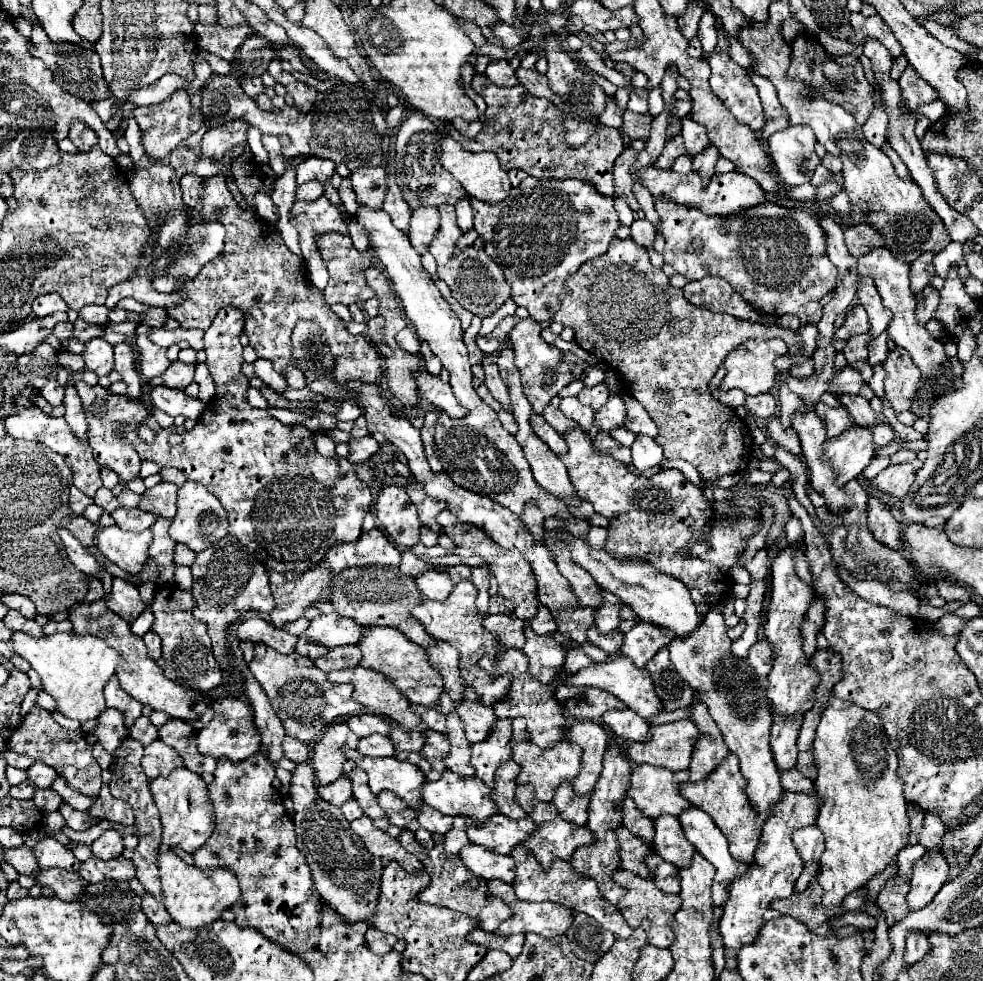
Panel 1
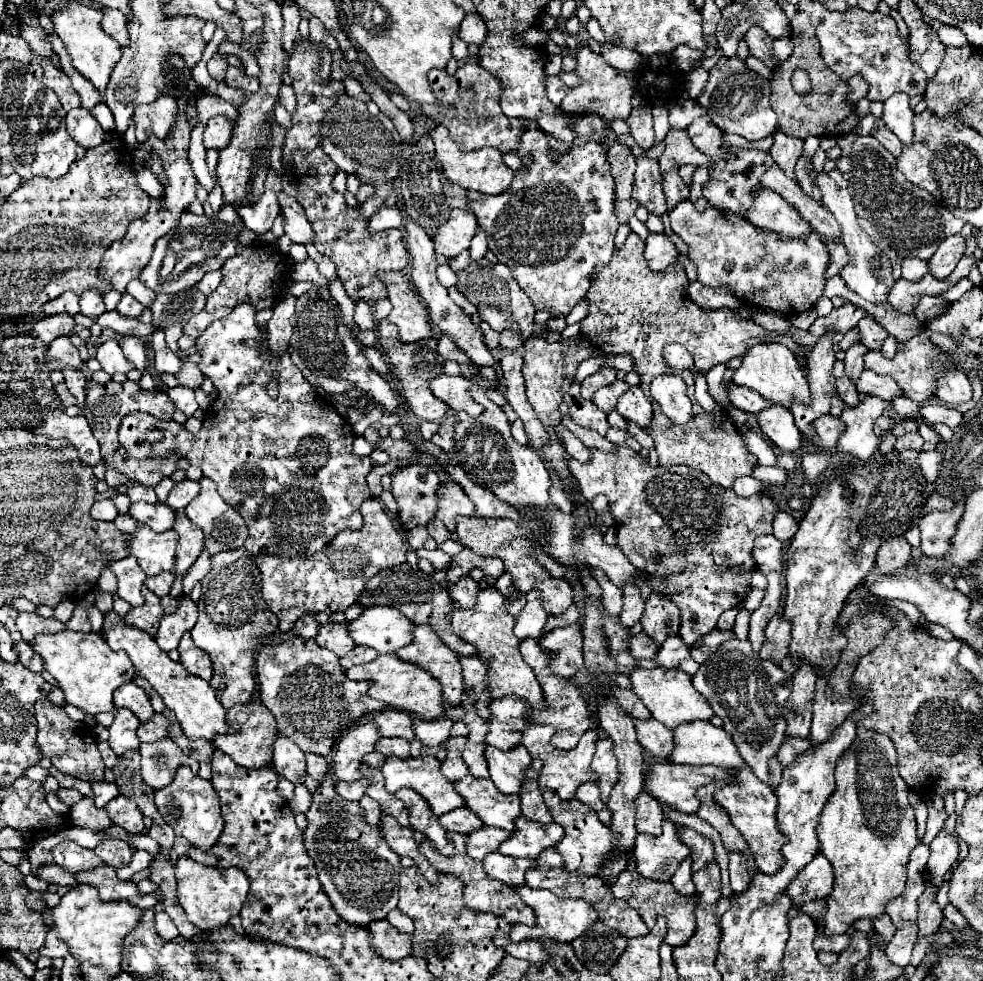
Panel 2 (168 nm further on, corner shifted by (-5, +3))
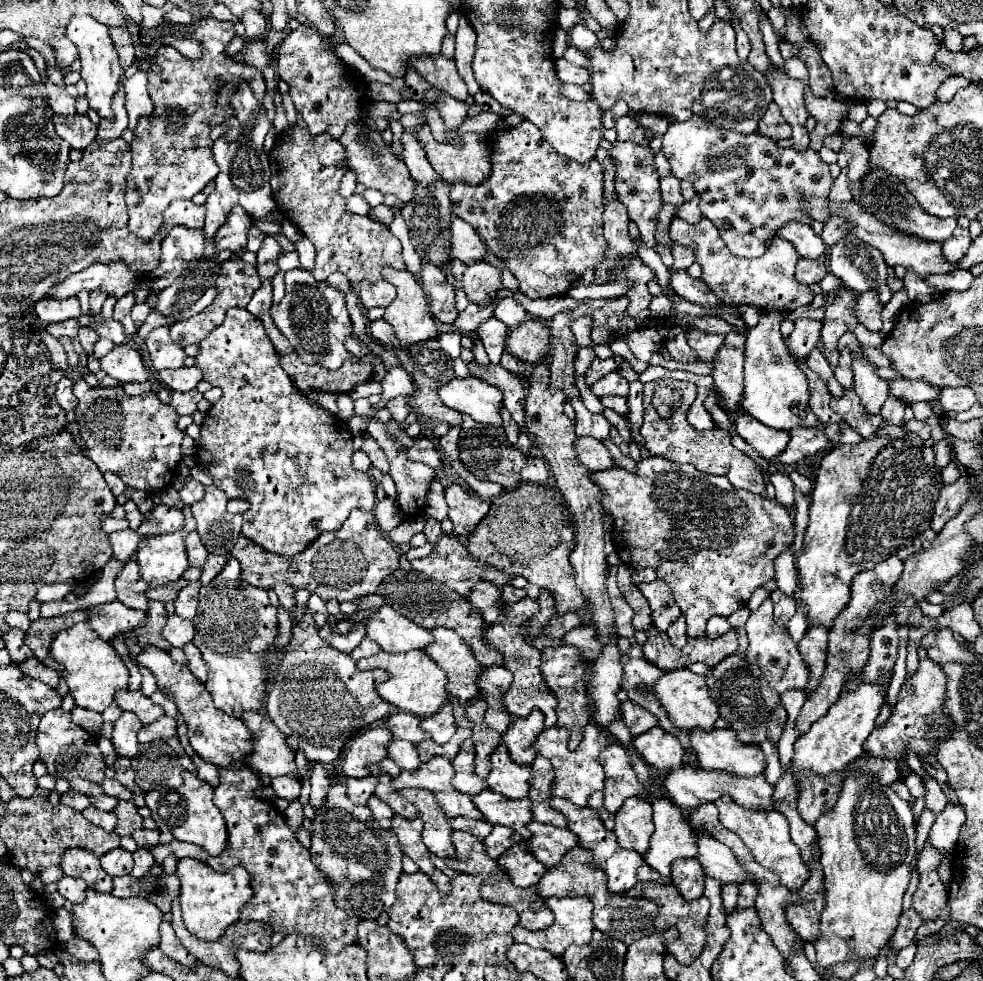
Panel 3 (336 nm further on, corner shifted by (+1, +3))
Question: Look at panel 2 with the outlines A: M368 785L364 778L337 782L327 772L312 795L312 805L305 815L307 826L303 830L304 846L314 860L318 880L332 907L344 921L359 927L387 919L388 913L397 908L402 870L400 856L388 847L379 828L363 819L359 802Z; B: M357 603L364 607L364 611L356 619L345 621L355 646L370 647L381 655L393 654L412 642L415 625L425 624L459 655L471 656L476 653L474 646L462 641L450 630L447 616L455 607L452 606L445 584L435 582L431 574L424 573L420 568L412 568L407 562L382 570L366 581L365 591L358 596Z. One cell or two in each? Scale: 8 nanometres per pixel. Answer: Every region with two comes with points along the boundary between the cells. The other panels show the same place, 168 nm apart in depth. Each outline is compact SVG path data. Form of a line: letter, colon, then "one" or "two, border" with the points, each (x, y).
A: two, border (336, 781), (334, 789), (341, 796), (349, 801), (358, 802)
B: two, border (364, 608), (371, 605), (393, 606), (415, 624)

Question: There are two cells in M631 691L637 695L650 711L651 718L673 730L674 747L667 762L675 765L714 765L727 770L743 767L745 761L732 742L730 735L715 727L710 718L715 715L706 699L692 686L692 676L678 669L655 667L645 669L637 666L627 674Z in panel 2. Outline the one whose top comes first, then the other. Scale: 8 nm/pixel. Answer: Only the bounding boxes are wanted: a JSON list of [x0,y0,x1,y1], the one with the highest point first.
[[627,666,715,729],[665,720,745,770]]

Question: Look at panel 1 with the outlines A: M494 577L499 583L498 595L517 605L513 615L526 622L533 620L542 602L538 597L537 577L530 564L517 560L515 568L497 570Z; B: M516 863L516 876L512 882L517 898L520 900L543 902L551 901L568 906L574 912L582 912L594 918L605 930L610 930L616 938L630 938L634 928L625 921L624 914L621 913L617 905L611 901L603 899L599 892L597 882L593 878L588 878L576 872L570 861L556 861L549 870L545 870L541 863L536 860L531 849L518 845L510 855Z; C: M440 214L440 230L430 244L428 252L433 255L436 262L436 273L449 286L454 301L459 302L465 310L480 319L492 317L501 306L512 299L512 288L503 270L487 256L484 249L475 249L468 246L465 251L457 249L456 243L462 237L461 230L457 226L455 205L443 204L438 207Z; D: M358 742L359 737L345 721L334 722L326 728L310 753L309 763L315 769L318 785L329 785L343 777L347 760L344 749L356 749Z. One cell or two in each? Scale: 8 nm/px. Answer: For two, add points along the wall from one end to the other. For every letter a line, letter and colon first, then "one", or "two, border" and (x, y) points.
A: one
B: one
C: one
D: one

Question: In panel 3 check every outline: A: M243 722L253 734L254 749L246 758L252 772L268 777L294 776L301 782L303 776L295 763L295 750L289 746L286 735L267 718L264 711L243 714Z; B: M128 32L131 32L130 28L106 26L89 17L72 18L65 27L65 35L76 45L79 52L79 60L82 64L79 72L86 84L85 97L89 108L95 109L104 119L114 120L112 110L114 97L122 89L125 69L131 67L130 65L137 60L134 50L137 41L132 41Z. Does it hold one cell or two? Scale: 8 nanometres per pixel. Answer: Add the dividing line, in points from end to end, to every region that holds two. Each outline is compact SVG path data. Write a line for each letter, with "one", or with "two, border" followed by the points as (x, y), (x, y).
A: one
B: two, border (109, 26), (109, 38), (115, 49), (119, 65), (124, 70)

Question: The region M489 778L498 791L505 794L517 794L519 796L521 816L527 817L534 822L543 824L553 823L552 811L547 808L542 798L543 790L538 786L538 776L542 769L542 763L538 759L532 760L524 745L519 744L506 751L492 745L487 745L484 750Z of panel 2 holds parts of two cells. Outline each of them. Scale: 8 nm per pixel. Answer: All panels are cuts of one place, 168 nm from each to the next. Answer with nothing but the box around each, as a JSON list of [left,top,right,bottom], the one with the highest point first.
[[484,744,533,794],[519,759,553,824]]

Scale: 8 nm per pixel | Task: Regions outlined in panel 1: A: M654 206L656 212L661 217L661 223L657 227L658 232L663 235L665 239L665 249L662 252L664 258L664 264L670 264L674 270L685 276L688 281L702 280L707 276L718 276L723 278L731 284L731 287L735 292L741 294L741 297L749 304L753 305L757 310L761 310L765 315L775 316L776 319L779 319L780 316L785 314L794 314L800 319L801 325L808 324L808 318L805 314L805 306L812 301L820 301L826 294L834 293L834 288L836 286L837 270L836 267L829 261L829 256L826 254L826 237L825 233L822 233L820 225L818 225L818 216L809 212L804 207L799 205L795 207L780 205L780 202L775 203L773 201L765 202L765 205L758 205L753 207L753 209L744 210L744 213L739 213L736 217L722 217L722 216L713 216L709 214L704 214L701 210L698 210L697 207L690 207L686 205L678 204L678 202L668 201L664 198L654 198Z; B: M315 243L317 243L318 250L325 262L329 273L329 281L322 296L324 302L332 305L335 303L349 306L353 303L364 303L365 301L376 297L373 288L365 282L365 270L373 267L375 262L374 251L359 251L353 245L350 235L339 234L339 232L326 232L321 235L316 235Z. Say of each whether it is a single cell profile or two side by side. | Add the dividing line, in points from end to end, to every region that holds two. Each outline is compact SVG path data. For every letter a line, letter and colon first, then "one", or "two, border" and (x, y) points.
A: one
B: one

